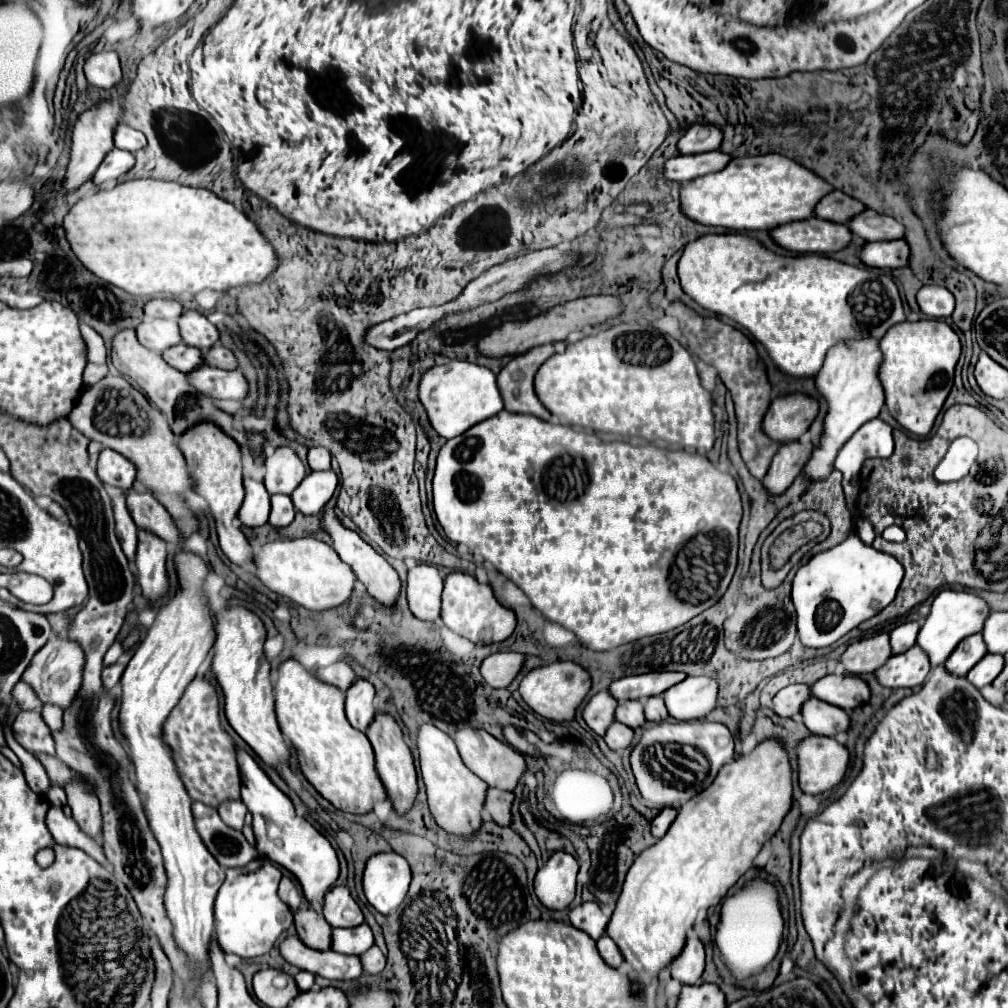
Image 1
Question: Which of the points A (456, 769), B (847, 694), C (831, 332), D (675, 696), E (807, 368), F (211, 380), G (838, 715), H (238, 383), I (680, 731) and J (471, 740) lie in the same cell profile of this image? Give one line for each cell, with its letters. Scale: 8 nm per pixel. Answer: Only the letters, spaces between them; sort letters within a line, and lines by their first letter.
A
B
C E
D
F H
G
I
J

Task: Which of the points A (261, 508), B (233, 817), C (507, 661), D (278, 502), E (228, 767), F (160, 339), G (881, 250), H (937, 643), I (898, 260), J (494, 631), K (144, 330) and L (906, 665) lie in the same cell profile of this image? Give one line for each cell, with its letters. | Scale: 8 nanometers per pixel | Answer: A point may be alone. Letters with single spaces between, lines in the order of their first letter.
A
B
C
D
E
F K
G I
H
J
L

